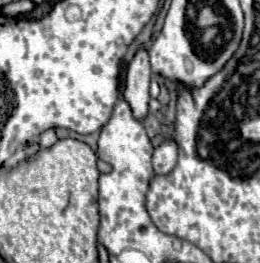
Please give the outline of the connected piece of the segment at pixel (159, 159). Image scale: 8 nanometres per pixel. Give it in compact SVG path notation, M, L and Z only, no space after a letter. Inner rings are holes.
M166 141L162 143L156 151L154 151L154 157L152 157L152 165L154 165L154 171L158 175L168 175L174 167L176 167L176 143L174 141Z

